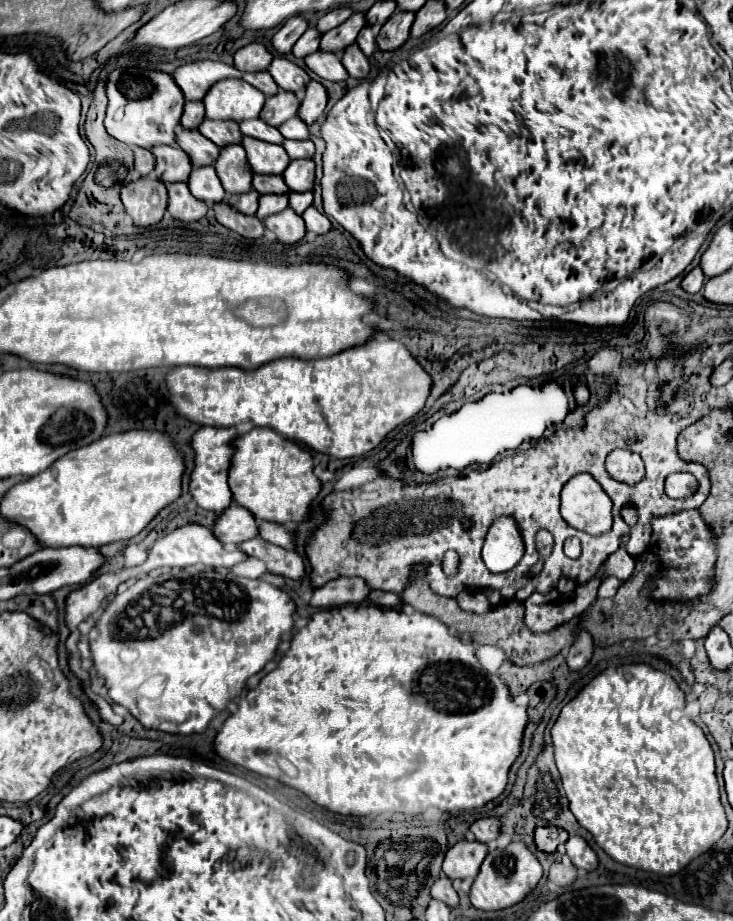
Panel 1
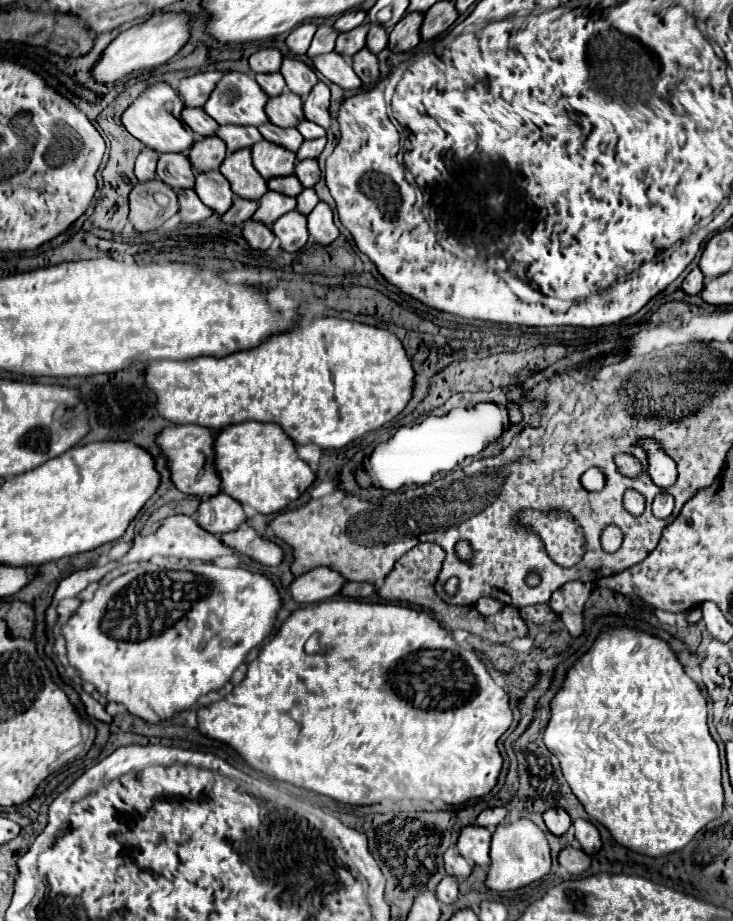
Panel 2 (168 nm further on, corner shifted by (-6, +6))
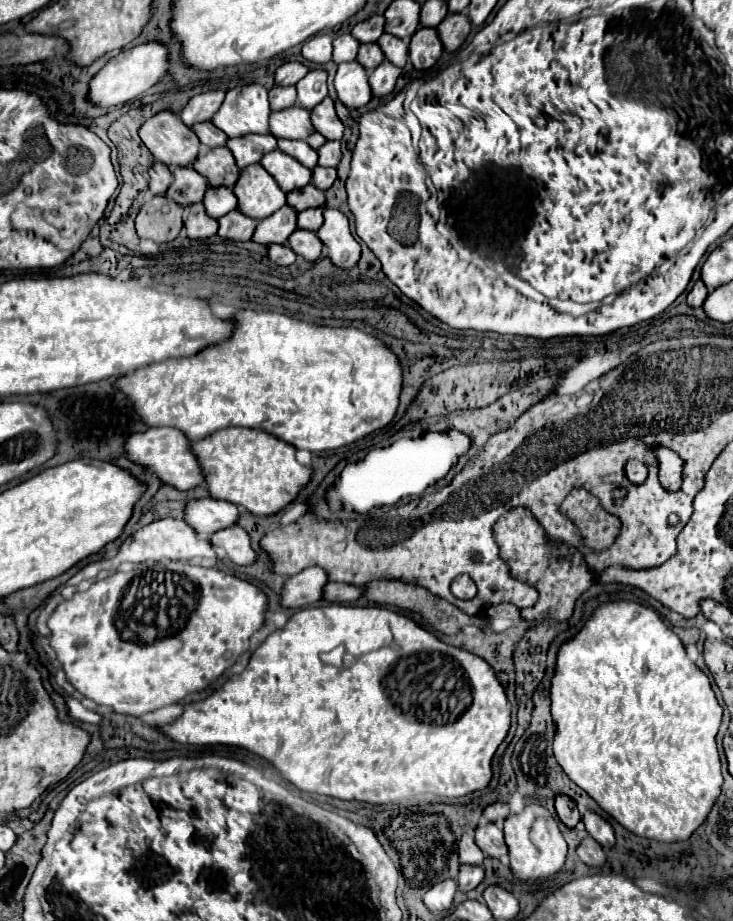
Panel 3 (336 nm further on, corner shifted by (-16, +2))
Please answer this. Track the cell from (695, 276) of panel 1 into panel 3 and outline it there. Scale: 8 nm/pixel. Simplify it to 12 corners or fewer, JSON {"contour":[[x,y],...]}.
{"contour":[[696,280],[686,302],[692,308],[704,304],[708,290],[702,280]]}

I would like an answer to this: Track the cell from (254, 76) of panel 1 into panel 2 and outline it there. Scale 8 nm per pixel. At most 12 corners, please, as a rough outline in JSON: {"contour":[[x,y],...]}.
{"contour":[[280,72],[256,74],[258,86],[270,96],[286,90]]}

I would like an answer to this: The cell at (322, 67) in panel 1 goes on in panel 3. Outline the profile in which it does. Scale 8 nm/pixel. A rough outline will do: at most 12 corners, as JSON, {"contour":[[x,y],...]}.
{"contour":[[358,62],[338,64],[334,88],[348,108],[370,102],[368,74]]}

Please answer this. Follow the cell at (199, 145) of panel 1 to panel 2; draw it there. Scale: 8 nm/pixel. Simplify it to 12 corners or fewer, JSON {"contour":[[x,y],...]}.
{"contour":[[218,136],[196,138],[190,162],[196,172],[218,170],[226,146]]}

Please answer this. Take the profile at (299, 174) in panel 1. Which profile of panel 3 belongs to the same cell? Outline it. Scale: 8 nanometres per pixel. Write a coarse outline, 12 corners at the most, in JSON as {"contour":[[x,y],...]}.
{"contour":[[316,166],[312,184],[328,190],[336,180],[336,168]]}

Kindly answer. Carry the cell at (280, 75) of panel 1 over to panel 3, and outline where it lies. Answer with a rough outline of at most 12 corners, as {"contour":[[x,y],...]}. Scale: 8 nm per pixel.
{"contour":[[310,70],[298,84],[298,102],[312,110],[328,96],[326,70]]}

